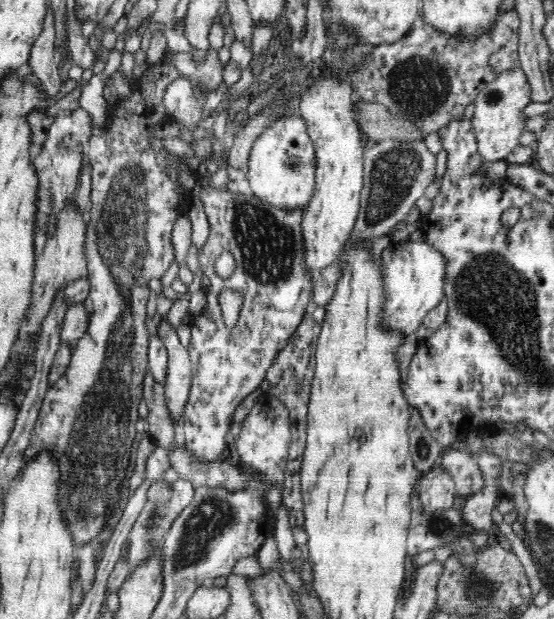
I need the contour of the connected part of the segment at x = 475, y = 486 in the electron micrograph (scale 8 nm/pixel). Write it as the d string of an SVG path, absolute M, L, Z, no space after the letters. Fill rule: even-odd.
M449 449L442 456L440 466L450 472L457 494L471 496L484 487L484 476L476 458L466 452Z

